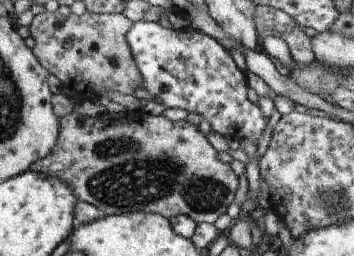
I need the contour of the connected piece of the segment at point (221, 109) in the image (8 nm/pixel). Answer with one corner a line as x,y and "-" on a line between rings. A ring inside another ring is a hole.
134,22
127,35
128,44
132,48
133,57
143,77
142,88
150,93
153,101
165,105
166,108
180,107
185,111
199,113
211,124
212,130
229,139
251,139
256,141
267,129
267,119
262,109
253,105
247,97
247,81
239,71
231,55
209,34
203,34
191,27
178,30
165,28
159,22

